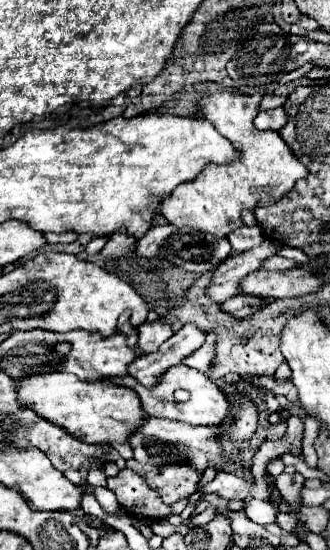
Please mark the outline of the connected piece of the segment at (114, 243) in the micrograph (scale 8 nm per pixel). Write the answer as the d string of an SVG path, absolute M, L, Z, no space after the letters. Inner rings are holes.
M123 229L123 231L117 231L117 233L109 235L105 247L103 247L99 253L101 253L103 257L107 257L107 259L119 259L119 257L123 257L129 249L133 251L135 243L137 243L137 239L129 237L129 235L125 233L125 229Z

